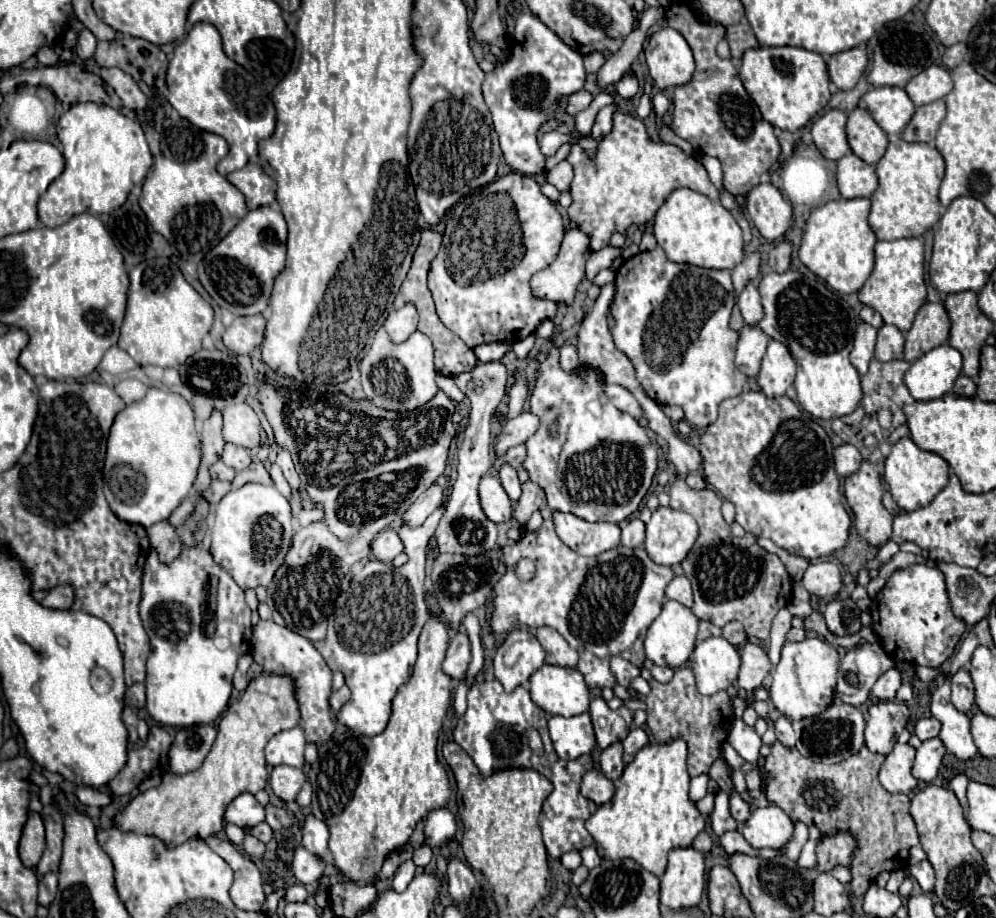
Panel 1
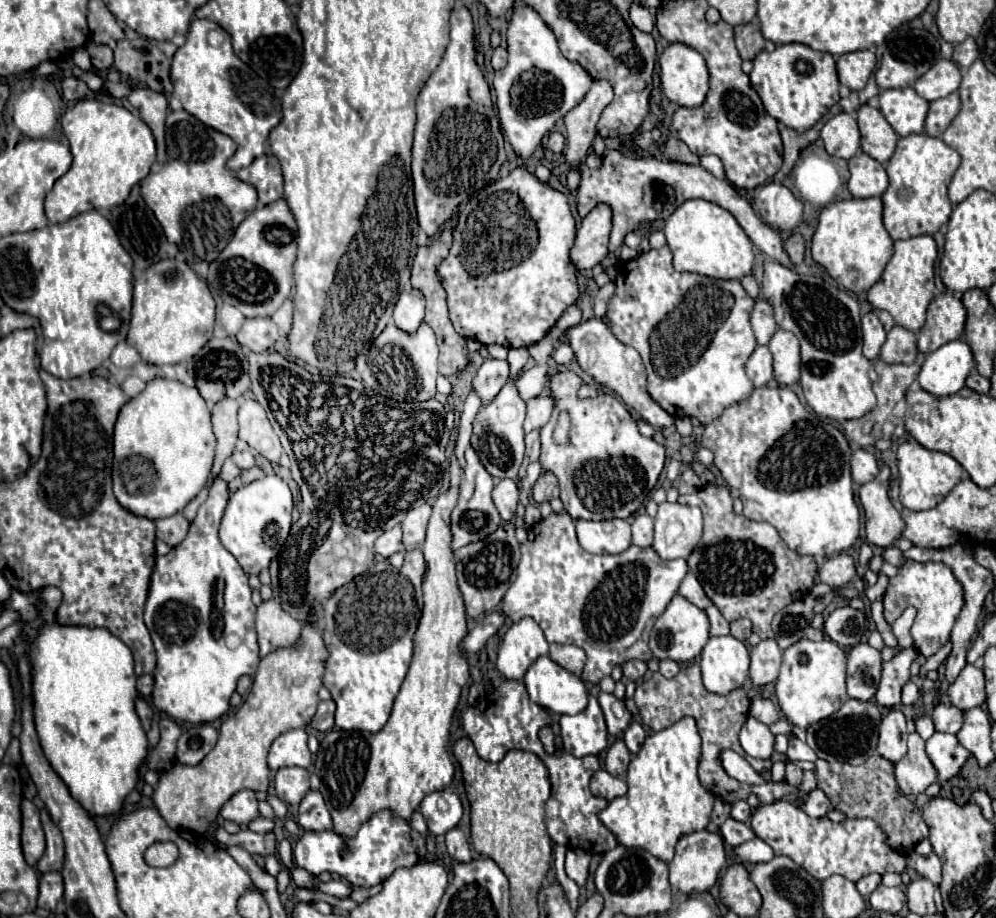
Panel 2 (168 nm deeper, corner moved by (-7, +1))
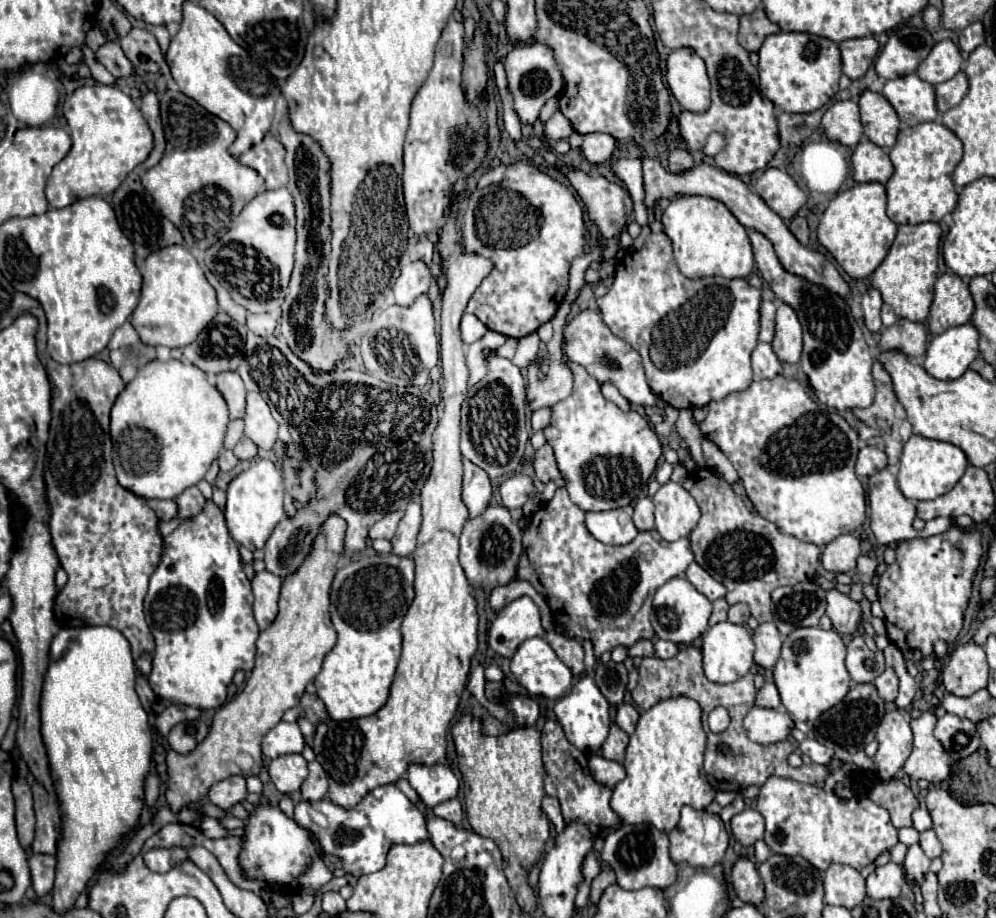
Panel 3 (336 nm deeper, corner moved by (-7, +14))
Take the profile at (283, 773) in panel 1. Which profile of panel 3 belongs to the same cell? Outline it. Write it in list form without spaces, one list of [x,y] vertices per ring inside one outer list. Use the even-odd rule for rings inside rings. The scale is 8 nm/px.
[[[301,754],[279,756],[269,764],[269,776],[279,792],[297,792],[301,782],[307,778],[307,762]]]

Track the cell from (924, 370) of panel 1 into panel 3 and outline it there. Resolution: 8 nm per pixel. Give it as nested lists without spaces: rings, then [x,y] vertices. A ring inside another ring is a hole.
[[[971,322],[933,336],[923,368],[937,380],[959,378],[979,354],[979,332]]]

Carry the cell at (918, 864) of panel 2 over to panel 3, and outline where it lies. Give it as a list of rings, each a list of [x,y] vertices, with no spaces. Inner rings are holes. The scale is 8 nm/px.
[[[925,830],[921,832],[921,848],[929,858],[939,858],[941,856],[941,842],[937,840],[933,830]]]

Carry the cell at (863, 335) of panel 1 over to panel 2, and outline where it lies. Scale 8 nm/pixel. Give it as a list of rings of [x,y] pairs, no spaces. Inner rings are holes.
[[[869,311],[863,315],[861,319],[863,323],[863,355],[867,359],[875,359],[881,351],[881,345],[885,343],[885,329],[879,321],[879,317],[875,315],[875,311]]]

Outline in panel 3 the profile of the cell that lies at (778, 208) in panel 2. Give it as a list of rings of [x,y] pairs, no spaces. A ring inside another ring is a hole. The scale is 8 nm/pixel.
[[[767,168],[757,178],[755,192],[773,212],[777,212],[785,220],[791,220],[797,210],[807,202],[807,192],[803,192],[795,184],[795,180],[779,168]]]

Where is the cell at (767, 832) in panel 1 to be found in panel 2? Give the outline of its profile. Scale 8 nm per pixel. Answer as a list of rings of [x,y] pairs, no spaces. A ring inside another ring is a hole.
[[[781,799],[771,805],[759,805],[753,811],[751,827],[755,835],[775,851],[775,855],[793,859],[819,881],[831,875],[843,875],[851,881],[859,881],[869,873],[903,873],[907,865],[905,855],[887,845],[883,829],[873,819],[845,819],[843,823],[833,823],[827,817],[809,817],[801,805]]]

